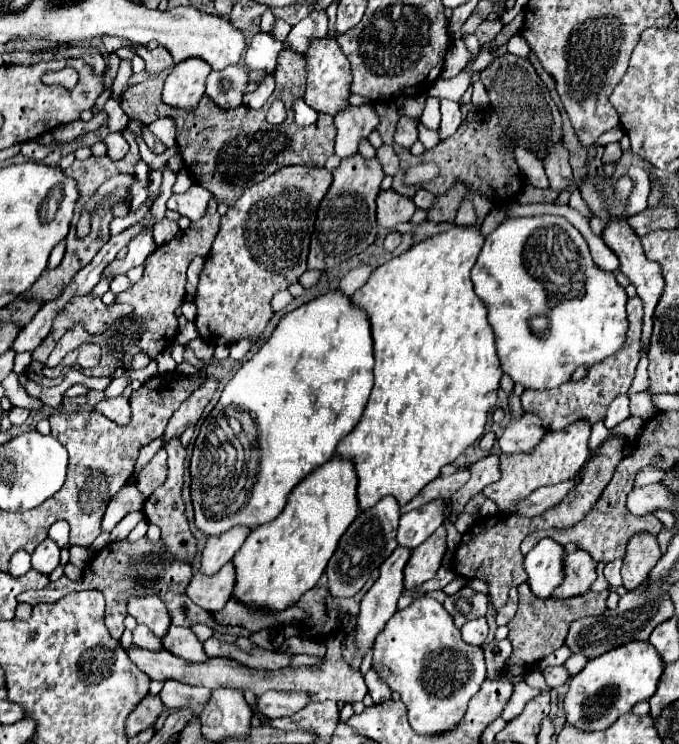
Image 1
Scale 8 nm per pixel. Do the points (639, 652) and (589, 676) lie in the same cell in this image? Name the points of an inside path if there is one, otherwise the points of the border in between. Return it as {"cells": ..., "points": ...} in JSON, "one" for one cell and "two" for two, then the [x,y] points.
{"cells":"one","points":[[616,672]]}

